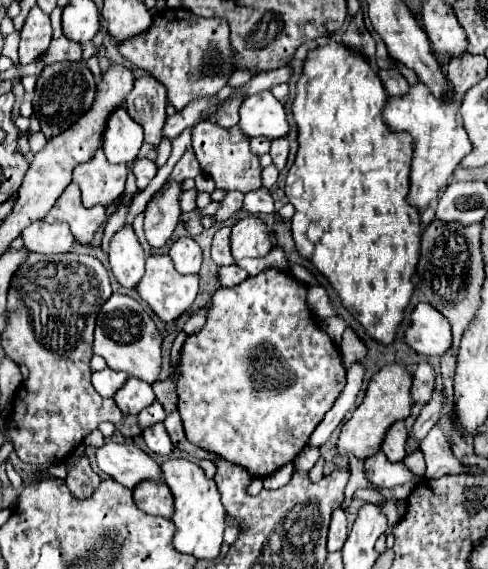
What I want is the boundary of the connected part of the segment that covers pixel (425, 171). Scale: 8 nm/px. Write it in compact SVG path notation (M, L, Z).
M410 86L410 92L404 98L390 98L384 108L384 122L394 130L404 130L412 136L414 154L410 168L410 192L408 202L422 210L428 208L430 202L438 200L442 188L448 186L448 178L460 166L464 156L472 152L470 138L462 126L462 118L458 114L458 104L444 104L432 96L432 92L424 86Z

